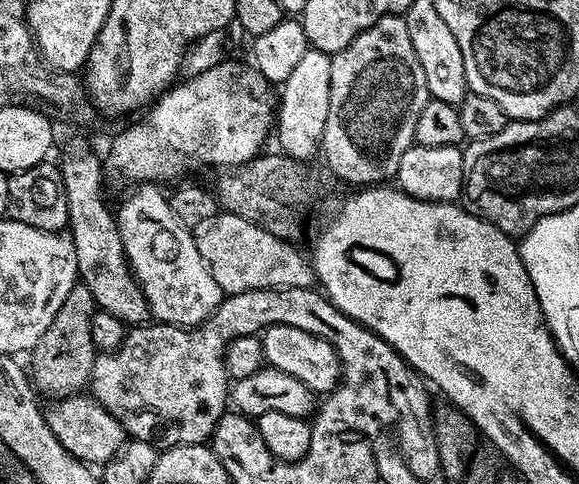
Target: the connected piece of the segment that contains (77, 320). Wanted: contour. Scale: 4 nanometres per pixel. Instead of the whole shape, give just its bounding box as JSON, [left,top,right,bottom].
[28,284,96,400]

